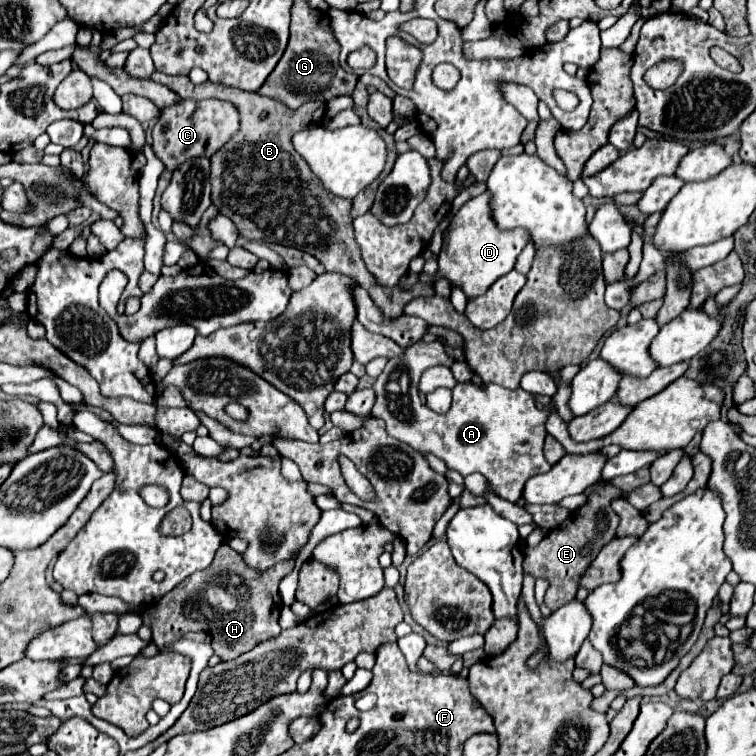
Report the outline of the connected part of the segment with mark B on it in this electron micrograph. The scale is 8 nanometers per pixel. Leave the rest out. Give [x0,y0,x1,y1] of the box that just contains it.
[150,72,434,318]

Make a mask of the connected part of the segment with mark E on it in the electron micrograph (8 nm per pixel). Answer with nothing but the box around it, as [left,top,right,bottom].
[524,480,622,610]

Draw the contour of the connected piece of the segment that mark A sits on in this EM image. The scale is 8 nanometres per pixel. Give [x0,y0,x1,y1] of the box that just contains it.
[372,340,552,502]

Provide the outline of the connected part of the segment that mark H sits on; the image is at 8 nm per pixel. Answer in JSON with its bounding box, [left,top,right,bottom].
[142,544,294,660]

